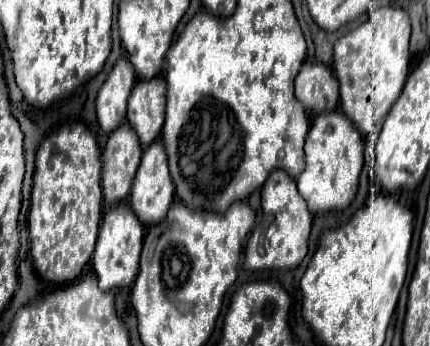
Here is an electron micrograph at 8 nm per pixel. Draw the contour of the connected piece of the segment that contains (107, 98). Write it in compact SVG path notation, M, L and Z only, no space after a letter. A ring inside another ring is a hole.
M125 56L119 58L95 100L97 122L105 134L111 134L115 128L123 124L125 110L127 110L127 98L135 86L135 80L137 78L133 74L133 66L125 62Z

